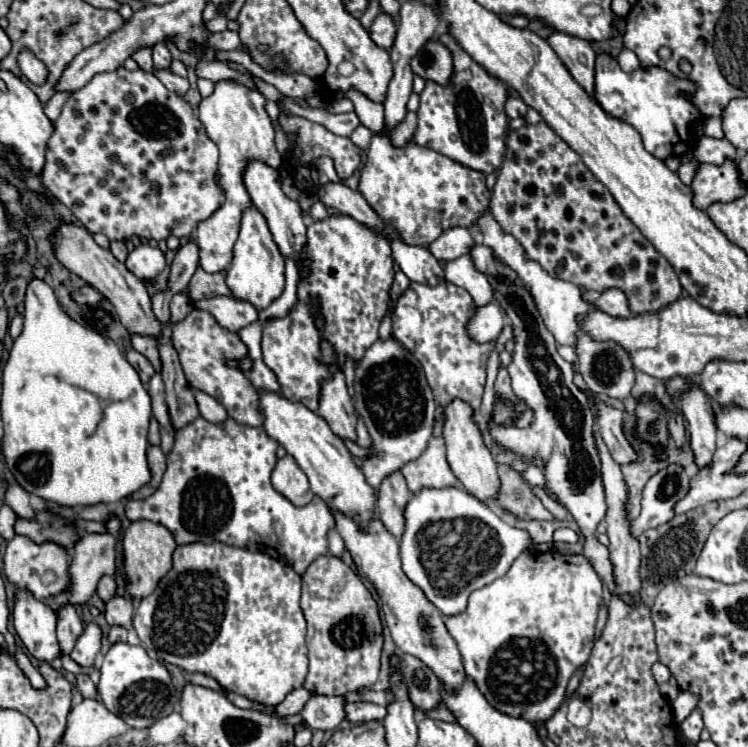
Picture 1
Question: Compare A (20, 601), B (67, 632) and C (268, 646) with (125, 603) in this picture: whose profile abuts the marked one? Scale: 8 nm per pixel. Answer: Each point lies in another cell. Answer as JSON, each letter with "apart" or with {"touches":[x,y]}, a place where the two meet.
{"A":"apart","B":"apart","C":{"touches":[132,616]}}

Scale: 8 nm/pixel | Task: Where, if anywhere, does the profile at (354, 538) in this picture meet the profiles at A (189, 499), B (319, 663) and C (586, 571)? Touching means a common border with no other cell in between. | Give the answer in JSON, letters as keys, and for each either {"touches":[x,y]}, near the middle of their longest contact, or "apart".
{"A":{"touches":[334,520]},"B":{"touches":[360,576]},"C":{"touches":[456,646]}}

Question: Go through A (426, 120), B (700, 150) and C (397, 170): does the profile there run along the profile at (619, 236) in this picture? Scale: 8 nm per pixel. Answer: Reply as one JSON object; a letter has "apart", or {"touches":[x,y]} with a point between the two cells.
{"A":{"touches":[505,152]},"B":"apart","C":{"touches":[489,200]}}

